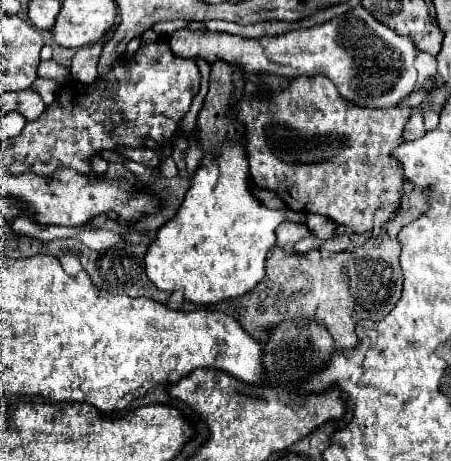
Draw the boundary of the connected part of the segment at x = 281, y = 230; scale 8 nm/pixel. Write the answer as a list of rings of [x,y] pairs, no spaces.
[[[281,223],[277,227],[277,245],[283,247],[289,241],[299,241],[305,237],[311,237],[313,231],[307,225],[297,225],[297,223]]]

